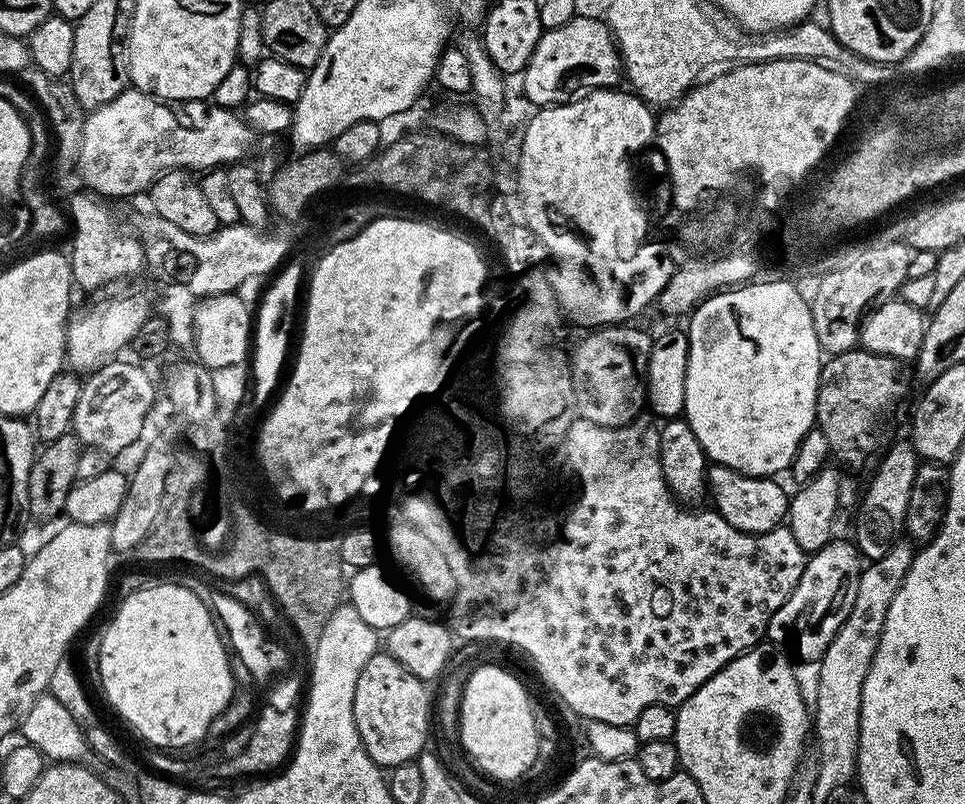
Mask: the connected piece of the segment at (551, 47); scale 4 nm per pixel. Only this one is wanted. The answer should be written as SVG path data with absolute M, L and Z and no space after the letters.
M576 15L570 22L566 22L566 26L541 31L540 41L534 48L534 54L530 56L530 62L523 70L522 79L524 79L524 96L530 103L536 104L532 106L537 109L550 108L553 104L569 104L577 94L585 90L616 88L619 85L619 80L622 80L620 50L603 19Z

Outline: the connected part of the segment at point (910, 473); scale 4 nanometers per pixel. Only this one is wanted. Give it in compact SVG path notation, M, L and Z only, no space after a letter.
M907 439L890 445L888 453L881 458L868 484L868 493L860 504L860 513L856 516L854 547L863 559L865 556L865 561L873 562L882 558L901 539L917 467L916 448Z

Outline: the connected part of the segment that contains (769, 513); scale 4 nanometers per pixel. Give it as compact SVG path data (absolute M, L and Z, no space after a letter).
M723 466L707 469L708 484L712 487L712 500L715 511L719 512L734 530L739 532L769 532L781 527L788 515L790 503L789 489L779 484L779 479L771 476L742 476Z

